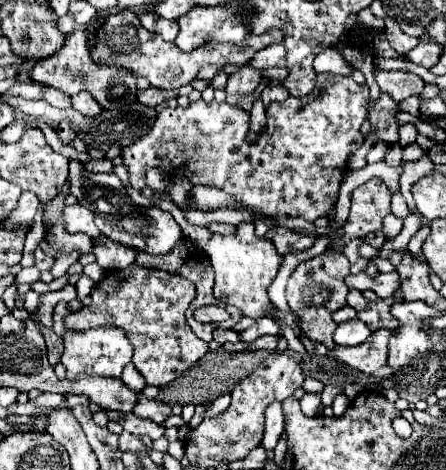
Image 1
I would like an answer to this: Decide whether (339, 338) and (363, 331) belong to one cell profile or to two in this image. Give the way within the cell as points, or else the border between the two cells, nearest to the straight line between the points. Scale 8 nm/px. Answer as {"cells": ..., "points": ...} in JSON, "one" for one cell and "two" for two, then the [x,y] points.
{"cells":"one","points":[[351,338]]}

